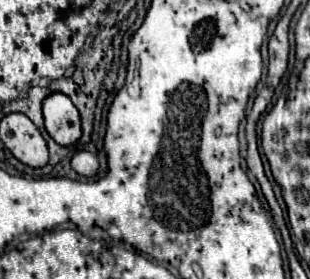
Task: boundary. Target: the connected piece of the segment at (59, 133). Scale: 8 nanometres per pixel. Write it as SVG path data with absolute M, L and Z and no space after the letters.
M64 93L50 95L44 101L42 111L46 121L46 131L58 145L74 145L80 139L82 135L80 113Z

